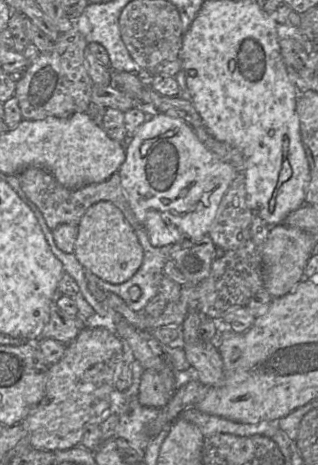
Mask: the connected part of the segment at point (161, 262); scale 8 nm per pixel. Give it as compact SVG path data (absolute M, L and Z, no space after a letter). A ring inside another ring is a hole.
M133 225L131 227L137 235L144 253L143 262L136 274L119 285L110 284L85 268L84 275L87 281L95 282L104 291L120 297L131 310L143 312L148 302L158 293L160 281L165 276L163 268L169 260L168 250L170 247L153 247L144 227L136 228ZM132 286L138 286L141 290L141 296L137 301L132 301L129 296L129 289Z

